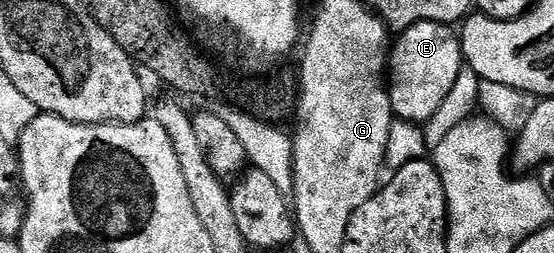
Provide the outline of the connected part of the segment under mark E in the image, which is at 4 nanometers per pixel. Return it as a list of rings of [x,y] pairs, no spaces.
[[[419,21],[406,27],[390,51],[387,85],[394,115],[407,122],[423,124],[435,114],[447,98],[455,79],[463,69],[458,33],[448,24]]]

